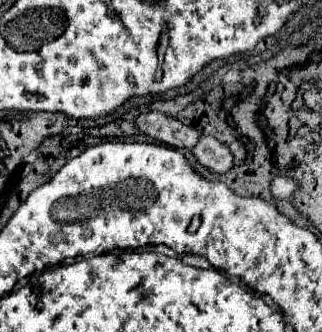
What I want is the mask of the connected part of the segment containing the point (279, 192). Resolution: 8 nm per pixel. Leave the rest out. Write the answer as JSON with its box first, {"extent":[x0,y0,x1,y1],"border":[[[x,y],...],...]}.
{"extent":[271,176,297,200],"border":[[[277,176],[273,182],[271,182],[271,194],[273,198],[279,198],[279,200],[287,200],[293,196],[293,192],[297,190],[297,184],[289,178],[283,178],[283,176]]]}

